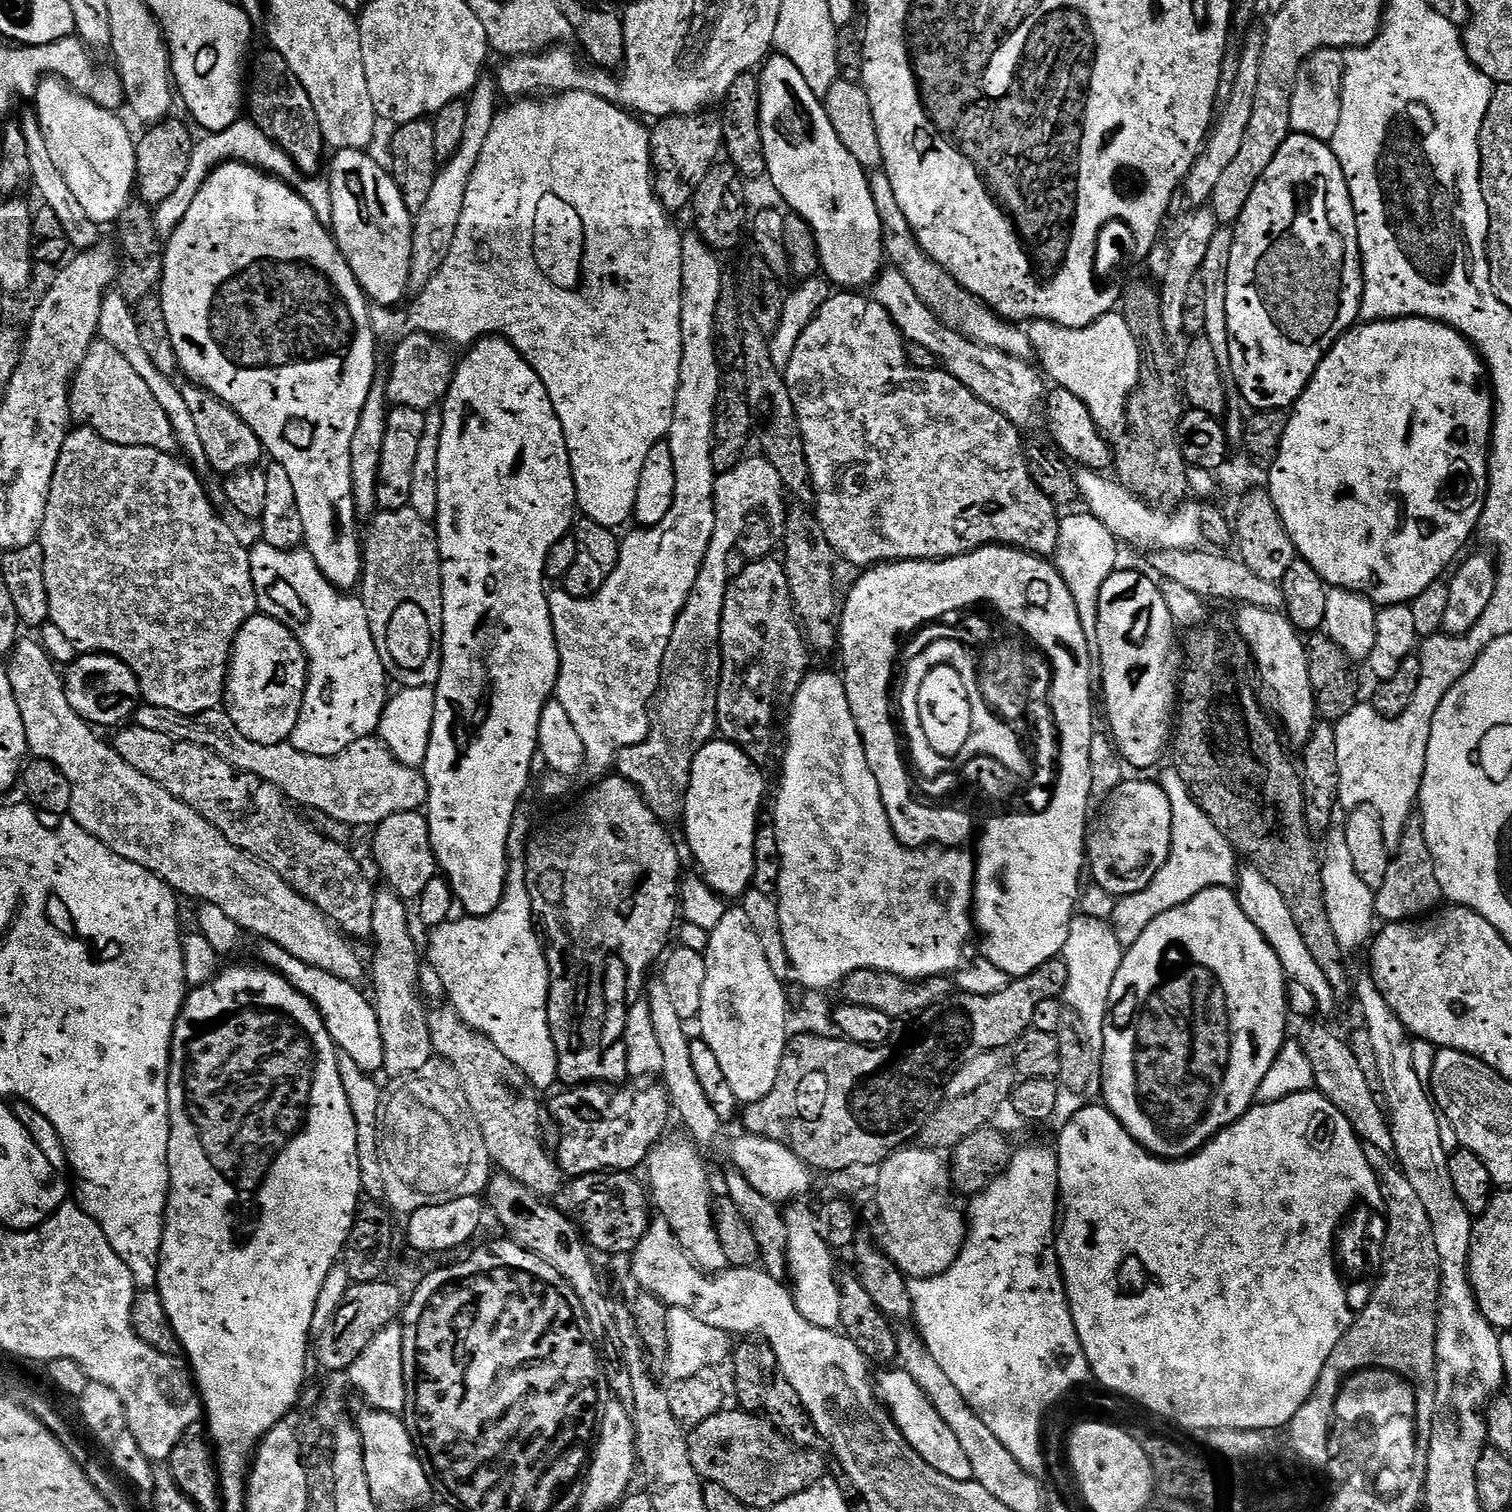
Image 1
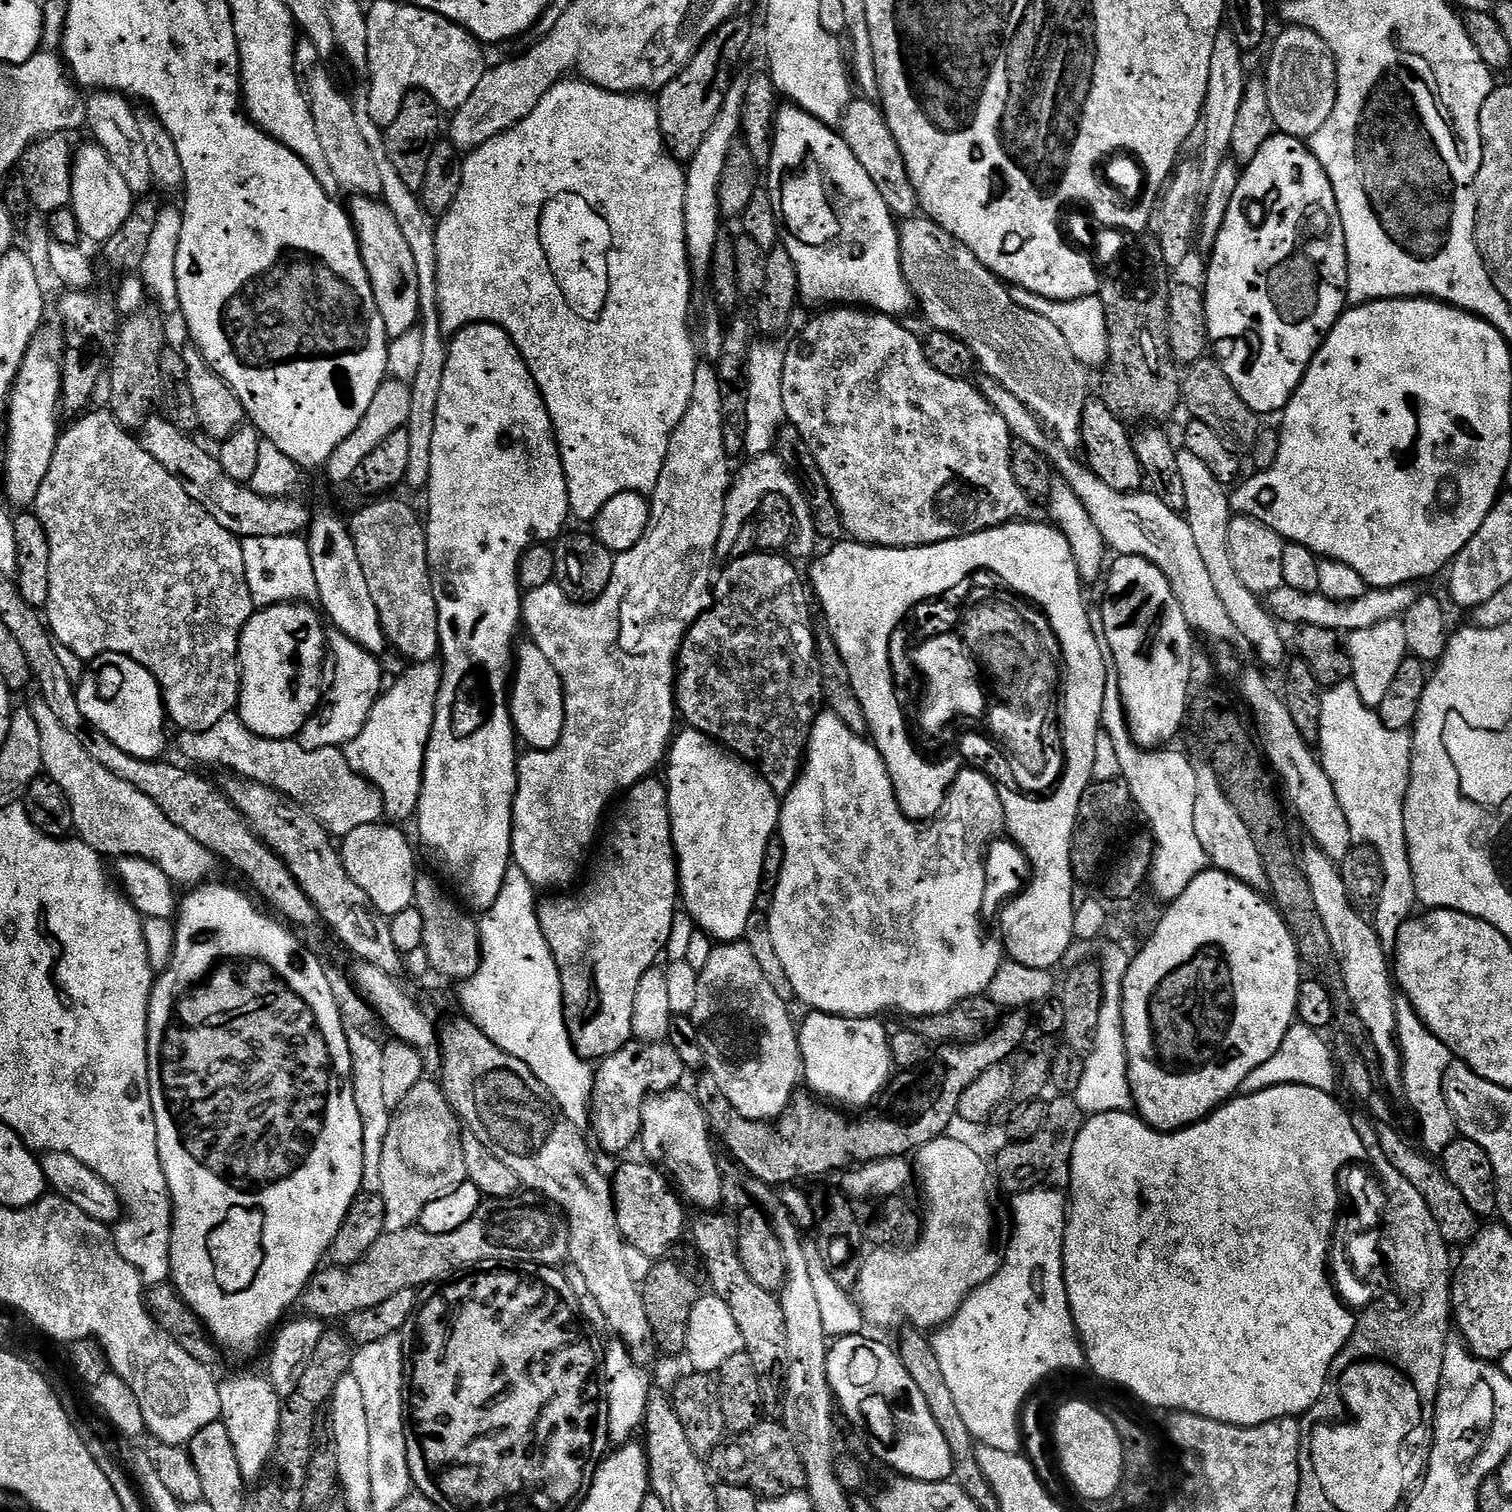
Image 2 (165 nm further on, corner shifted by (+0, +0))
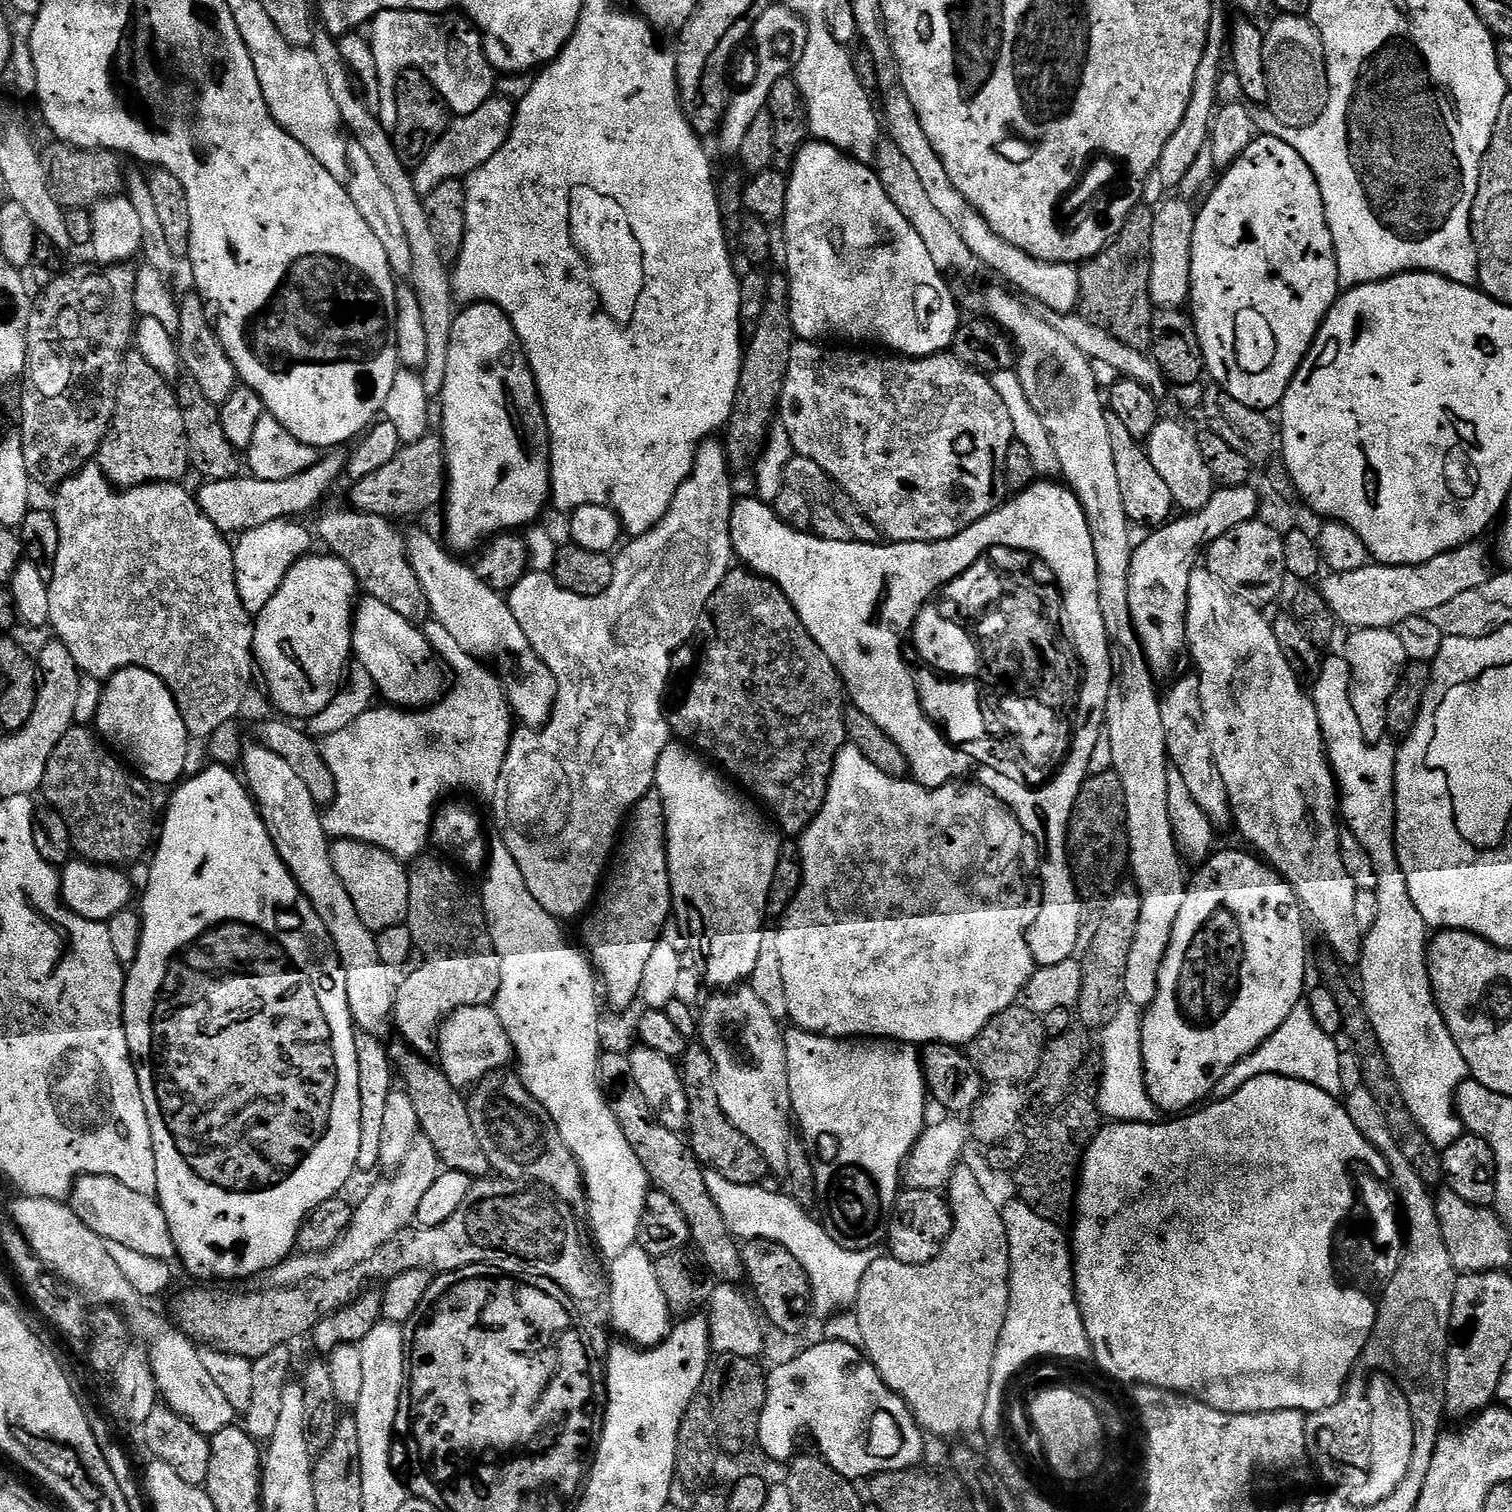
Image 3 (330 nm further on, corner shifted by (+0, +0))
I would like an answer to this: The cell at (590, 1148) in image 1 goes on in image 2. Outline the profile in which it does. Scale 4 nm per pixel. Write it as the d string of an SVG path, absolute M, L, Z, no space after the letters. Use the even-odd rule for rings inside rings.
M633 1039L618 1054L608 1056L598 1068L598 1084L612 1096L593 1095L590 1105L590 1129L600 1143L600 1152L617 1154L624 1152L640 1139L644 1102L649 1096L679 1089L688 1069L678 1052L668 1043L651 1044Z

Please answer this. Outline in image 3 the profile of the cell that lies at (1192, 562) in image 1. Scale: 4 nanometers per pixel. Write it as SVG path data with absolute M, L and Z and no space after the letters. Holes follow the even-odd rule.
M1480 542L1464 544L1452 552L1438 554L1438 558L1430 558L1430 562L1414 566L1370 562L1358 570L1333 572L1319 581L1318 590L1326 598L1330 610L1334 610L1334 614L1349 629L1395 629L1406 622L1406 618L1425 615L1445 602L1458 598L1458 594L1466 594L1466 590L1474 590L1474 586L1485 584L1490 575L1490 552L1482 545Z

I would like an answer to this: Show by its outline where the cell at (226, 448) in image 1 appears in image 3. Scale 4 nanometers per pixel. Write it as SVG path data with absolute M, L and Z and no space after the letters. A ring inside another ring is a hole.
M199 294L191 295L185 300L181 299L178 304L180 325L174 335L180 362L186 375L194 378L194 382L198 382L202 394L206 394L206 398L210 398L210 402L219 406L226 402L226 398L230 398L230 394L238 386L238 377L234 370L234 362L230 362L220 341L220 336L216 333L213 317L206 307L204 297Z

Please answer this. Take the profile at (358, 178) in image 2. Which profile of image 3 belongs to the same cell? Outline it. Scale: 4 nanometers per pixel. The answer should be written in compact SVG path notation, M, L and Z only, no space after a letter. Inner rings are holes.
M355 142L349 143L346 150L348 159L348 179L346 187L350 194L350 202L358 206L358 214L366 221L366 226L374 230L378 242L382 242L382 250L386 250L386 258L392 267L392 275L397 278L408 278L412 275L412 263L410 262L410 242L406 239L406 230L402 227L402 217L398 211L390 190L386 190L386 182L378 175L378 169L366 154L366 149Z

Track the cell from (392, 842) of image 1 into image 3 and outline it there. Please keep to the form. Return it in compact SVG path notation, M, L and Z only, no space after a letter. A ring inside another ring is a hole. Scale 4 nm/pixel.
M332 840L331 845L334 870L338 870L338 878L342 878L346 894L354 898L354 906L358 914L362 914L362 922L366 922L366 926L377 934L390 926L405 923L410 902L409 869L386 850L373 844L357 840Z

